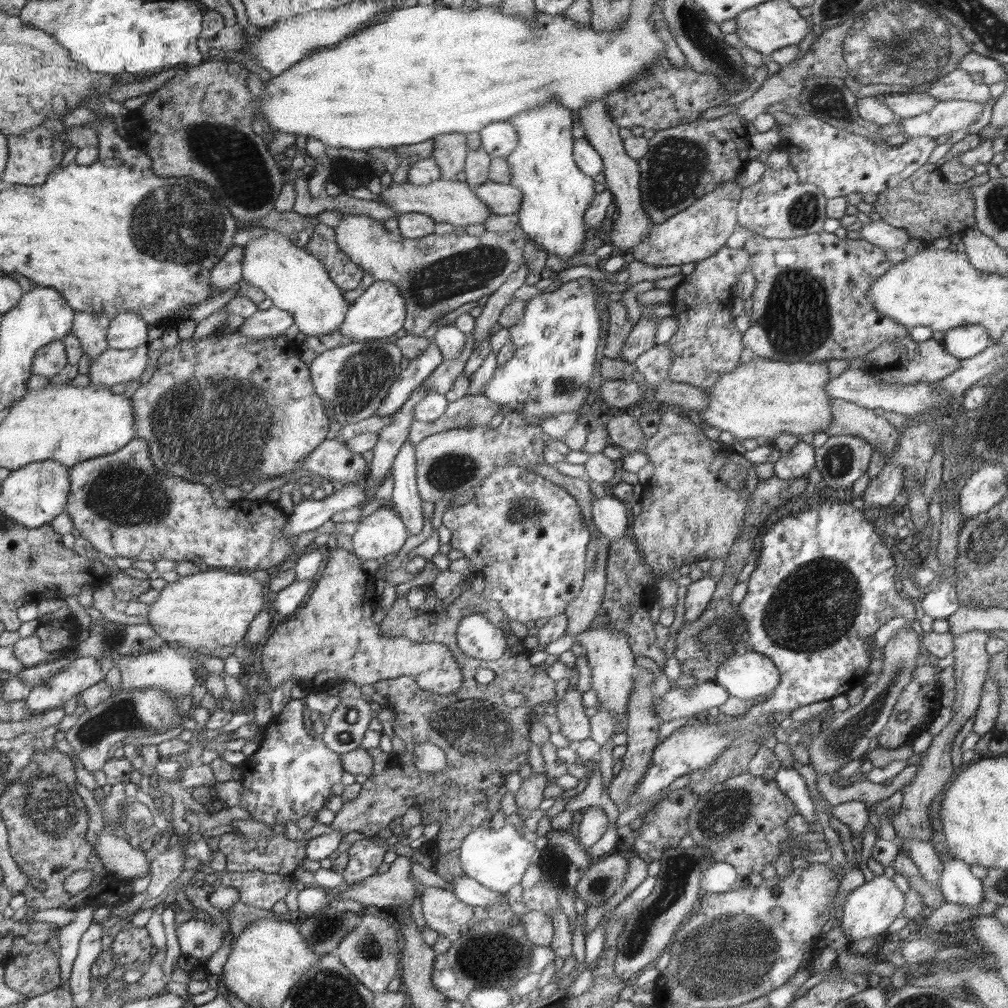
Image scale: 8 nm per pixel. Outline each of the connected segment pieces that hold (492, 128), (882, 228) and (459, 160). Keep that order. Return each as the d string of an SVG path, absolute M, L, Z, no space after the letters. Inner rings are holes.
M492 122L479 132L481 146L492 157L506 158L518 145L518 134L510 122Z
M882 220L871 221L870 224L862 224L859 233L860 239L878 245L884 251L889 249L903 251L904 245L910 241L909 235L903 229L891 226Z
M450 133L435 136L435 150L432 156L436 159L436 165L440 167L440 179L456 180L459 172L465 167L465 161L469 151L466 145L464 133Z

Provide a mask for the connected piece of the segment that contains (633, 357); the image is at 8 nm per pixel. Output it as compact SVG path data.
M643 316L632 327L622 346L623 365L633 364L644 352L655 346L656 327L654 320L646 320Z

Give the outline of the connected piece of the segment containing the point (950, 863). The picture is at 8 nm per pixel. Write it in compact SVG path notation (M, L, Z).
M956 857L946 860L943 864L944 871L939 886L945 902L970 907L983 902L983 882L972 874L971 865Z

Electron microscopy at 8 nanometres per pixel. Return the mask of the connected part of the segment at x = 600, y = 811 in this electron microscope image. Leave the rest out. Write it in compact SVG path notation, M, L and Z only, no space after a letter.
M598 804L585 808L578 816L580 816L580 826L578 826L575 839L587 851L608 830L609 818L604 809Z

